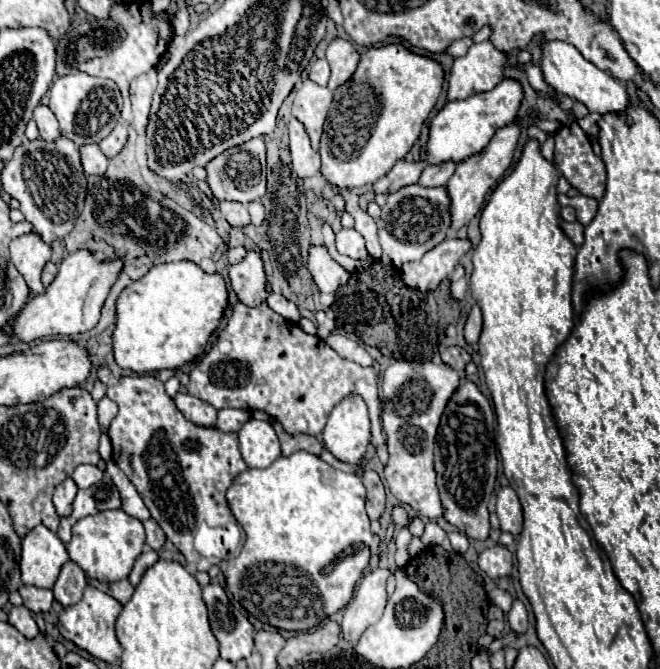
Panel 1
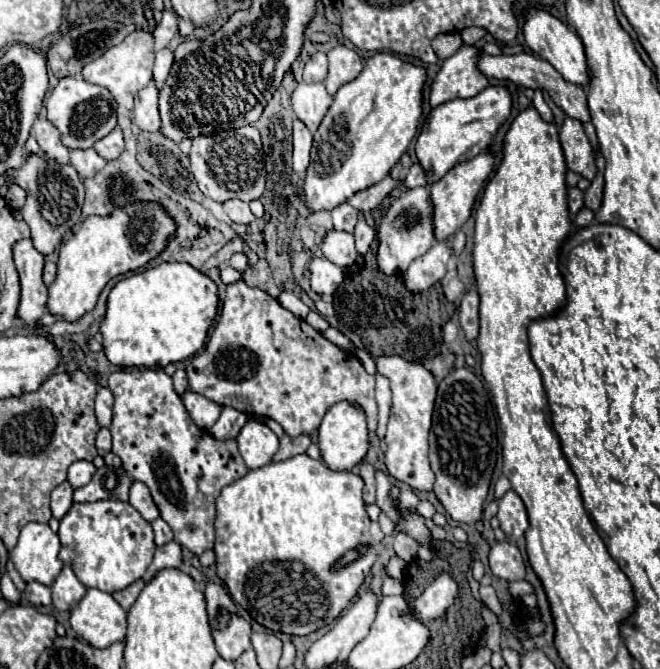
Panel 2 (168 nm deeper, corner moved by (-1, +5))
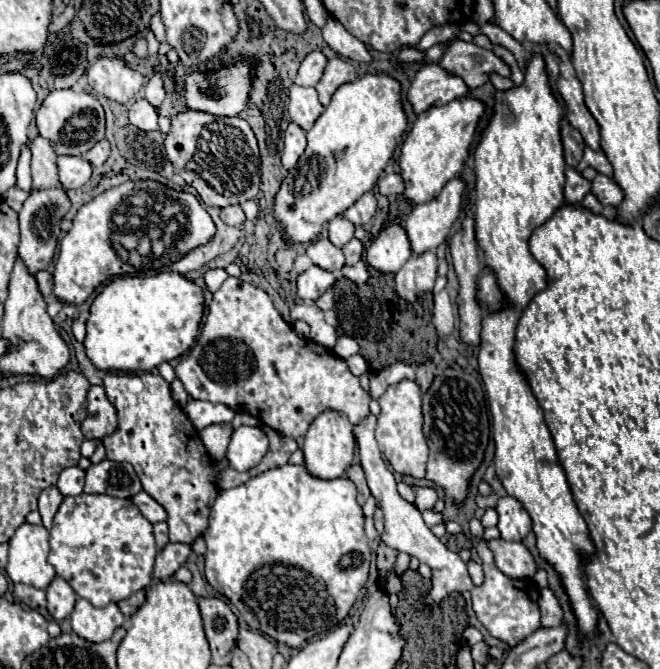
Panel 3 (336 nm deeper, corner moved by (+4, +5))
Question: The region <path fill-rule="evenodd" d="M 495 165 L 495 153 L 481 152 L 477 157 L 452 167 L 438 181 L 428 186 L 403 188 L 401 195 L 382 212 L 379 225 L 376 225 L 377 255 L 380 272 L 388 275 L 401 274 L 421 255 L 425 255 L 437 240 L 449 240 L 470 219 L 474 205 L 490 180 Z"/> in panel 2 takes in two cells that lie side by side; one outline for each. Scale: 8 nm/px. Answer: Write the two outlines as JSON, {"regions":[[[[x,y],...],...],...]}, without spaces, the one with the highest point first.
{"regions":[[[[486,150],[477,155],[477,157],[465,161],[465,163],[455,165],[441,179],[428,185],[431,204],[433,204],[434,210],[433,226],[437,240],[449,240],[456,232],[462,230],[462,226],[474,213],[474,205],[479,200],[479,197],[481,197],[484,186],[490,180],[493,172],[495,172],[493,169],[494,165],[495,153]]],[[[428,186],[403,188],[401,195],[382,212],[379,225],[376,225],[377,255],[376,261],[380,272],[388,275],[401,274],[421,255],[429,251],[437,238],[433,226],[433,204],[431,204]]]]}

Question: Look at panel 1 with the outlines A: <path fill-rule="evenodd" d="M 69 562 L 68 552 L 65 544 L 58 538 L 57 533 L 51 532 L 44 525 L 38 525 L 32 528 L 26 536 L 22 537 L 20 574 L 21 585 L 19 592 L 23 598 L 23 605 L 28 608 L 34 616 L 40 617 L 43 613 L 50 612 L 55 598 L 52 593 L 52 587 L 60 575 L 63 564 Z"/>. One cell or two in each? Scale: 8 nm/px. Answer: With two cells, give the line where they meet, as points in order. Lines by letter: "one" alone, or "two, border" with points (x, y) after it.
A: two, border (22, 584), (36, 585), (50, 589)

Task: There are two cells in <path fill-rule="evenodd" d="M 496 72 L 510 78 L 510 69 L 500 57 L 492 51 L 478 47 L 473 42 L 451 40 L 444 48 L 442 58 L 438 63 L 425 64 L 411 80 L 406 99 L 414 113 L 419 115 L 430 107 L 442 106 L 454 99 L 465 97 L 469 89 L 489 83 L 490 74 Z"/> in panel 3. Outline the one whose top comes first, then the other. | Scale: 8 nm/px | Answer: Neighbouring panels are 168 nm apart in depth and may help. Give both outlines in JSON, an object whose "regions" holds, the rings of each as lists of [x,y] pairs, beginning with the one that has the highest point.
{"regions":[[[[458,38],[447,42],[438,65],[448,74],[462,78],[469,89],[489,83],[490,74],[493,72],[510,78],[508,65],[495,53]]],[[[438,63],[425,64],[411,80],[406,99],[419,115],[430,107],[442,106],[469,92],[462,78],[450,75]]]]}

